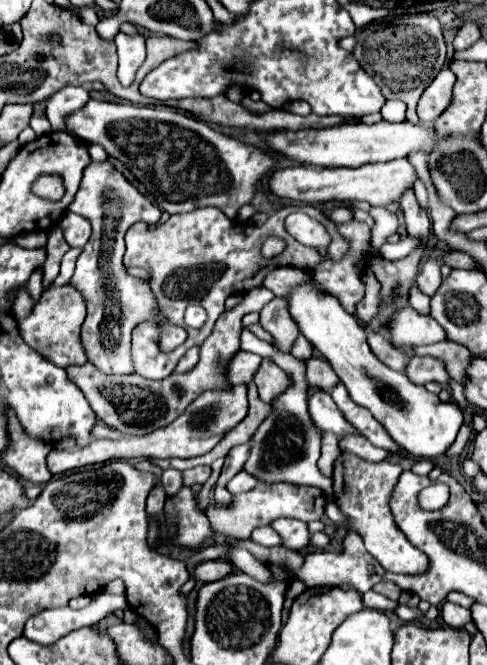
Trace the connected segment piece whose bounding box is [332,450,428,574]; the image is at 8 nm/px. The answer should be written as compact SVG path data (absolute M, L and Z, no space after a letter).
M342 450L334 462L332 496L340 512L346 516L348 530L358 532L362 536L366 550L378 560L378 564L384 570L394 572L394 574L420 574L428 568L428 560L396 528L390 508L388 508L388 498L400 472L403 472L403 469L399 464L386 460L380 463L370 463Z

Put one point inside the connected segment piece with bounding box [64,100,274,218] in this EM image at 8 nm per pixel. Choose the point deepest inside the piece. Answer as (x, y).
(184, 164)

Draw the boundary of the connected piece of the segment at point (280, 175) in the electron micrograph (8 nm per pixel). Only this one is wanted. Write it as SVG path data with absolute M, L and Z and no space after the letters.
M390 160L382 164L364 164L358 168L318 168L318 166L292 166L274 170L268 180L268 190L292 202L322 204L322 202L354 202L366 200L370 206L384 206L392 200L398 200L402 192L412 186L416 180L416 172L412 164L402 160Z

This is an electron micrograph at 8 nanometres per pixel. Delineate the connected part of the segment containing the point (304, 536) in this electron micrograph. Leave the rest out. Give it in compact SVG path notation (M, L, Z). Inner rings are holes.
M278 518L278 520L272 522L272 526L282 536L282 544L286 548L300 550L300 548L306 548L308 542L310 542L310 532L308 532L308 528L302 520Z

